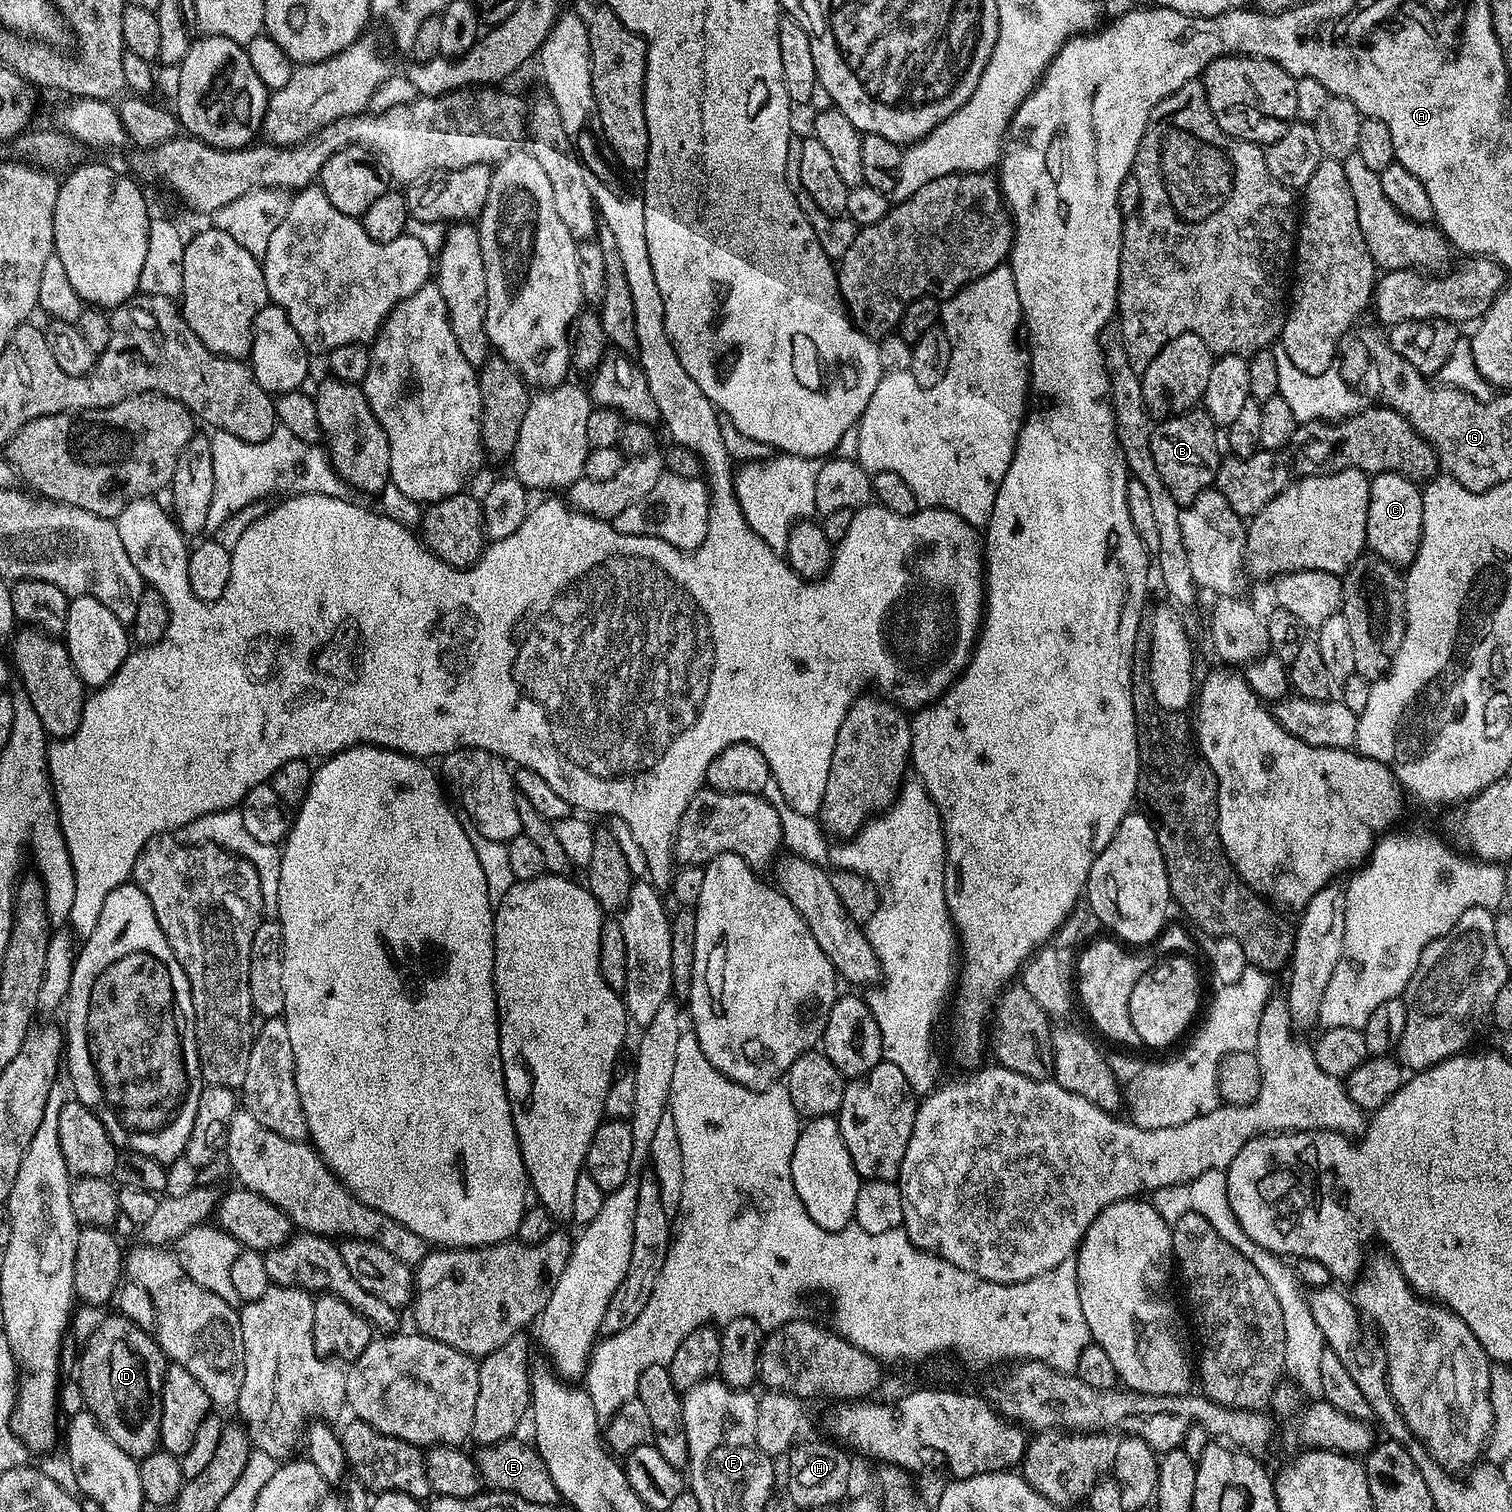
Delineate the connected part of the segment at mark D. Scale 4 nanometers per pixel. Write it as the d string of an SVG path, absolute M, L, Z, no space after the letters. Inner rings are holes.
M119 1314L105 1315L98 1330L91 1334L88 1341L82 1344L84 1353L79 1353L78 1367L80 1375L78 1381L84 1395L84 1407L92 1416L126 1450L126 1454L137 1458L149 1456L150 1453L160 1448L160 1419L162 1418L162 1406L160 1395L162 1394L162 1382L166 1357L164 1351L157 1344L155 1335L146 1329L140 1329L132 1321Z

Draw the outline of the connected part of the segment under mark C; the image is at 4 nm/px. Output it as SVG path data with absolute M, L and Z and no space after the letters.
M1377 472L1370 480L1370 502L1366 510L1366 548L1371 555L1404 570L1414 562L1422 542L1422 488L1417 481L1397 472Z

